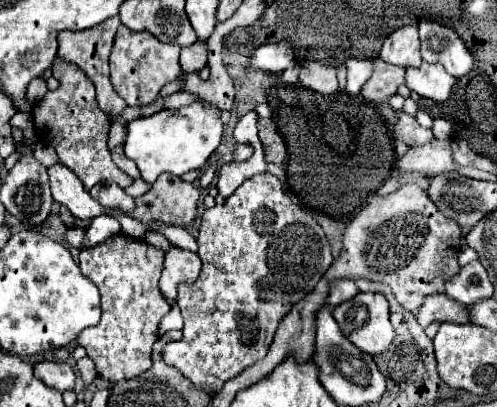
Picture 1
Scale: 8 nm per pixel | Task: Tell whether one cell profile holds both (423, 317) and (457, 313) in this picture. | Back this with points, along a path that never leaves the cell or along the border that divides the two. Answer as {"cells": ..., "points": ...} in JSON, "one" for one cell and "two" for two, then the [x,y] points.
{"cells":"one","points":[[439,306]]}

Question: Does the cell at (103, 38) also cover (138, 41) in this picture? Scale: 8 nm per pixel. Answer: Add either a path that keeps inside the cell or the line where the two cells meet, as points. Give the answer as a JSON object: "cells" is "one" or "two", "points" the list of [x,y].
{"cells":"two","points":[[121,23],[109,57],[109,65],[112,86],[116,94],[126,101],[127,107]]}

